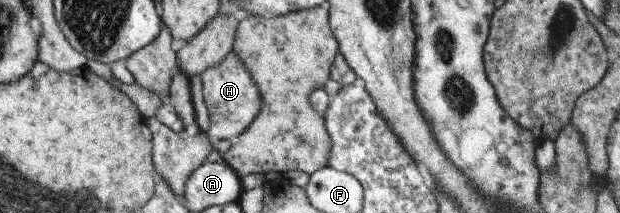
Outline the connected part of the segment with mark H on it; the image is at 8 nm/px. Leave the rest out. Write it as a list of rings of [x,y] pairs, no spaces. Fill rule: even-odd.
[[[233,50],[224,58],[223,62],[219,62],[213,68],[207,68],[201,74],[201,80],[203,96],[211,121],[208,129],[209,138],[215,144],[220,140],[234,141],[261,110],[261,94],[259,94],[255,80],[251,78],[249,70],[245,68],[245,64],[239,60],[239,56]]]

